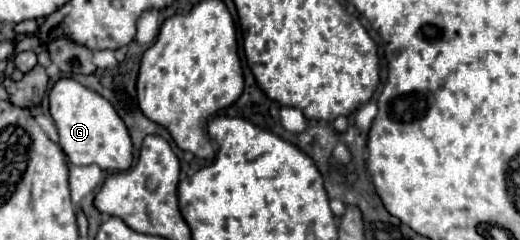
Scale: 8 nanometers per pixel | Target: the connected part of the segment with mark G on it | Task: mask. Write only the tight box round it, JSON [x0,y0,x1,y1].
[49,78,133,170]

